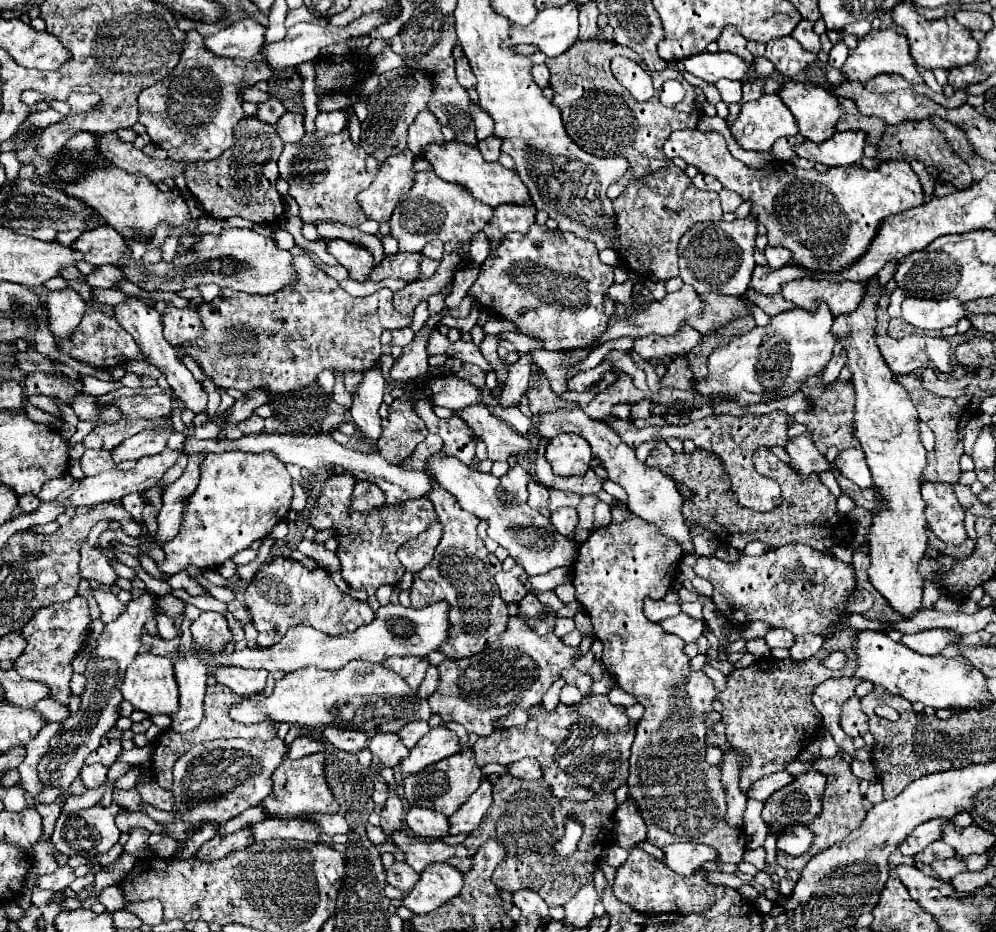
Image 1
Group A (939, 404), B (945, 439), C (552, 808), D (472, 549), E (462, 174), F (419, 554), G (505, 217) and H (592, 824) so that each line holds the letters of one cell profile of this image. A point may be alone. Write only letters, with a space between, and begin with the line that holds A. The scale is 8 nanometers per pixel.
A B
C H
D
E
F
G

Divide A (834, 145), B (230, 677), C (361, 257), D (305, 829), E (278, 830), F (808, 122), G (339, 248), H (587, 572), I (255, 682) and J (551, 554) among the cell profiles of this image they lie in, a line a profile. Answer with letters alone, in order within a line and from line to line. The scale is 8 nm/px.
A
B I
C G
D E
F
H
J

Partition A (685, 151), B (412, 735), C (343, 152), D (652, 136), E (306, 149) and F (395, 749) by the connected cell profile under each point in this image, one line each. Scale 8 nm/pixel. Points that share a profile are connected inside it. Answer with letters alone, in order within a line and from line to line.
A
B
C E
D
F

